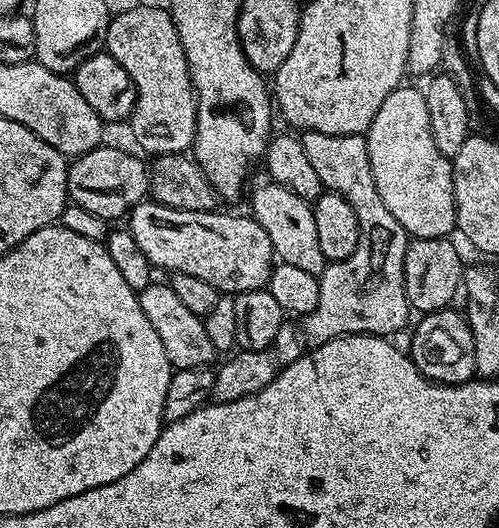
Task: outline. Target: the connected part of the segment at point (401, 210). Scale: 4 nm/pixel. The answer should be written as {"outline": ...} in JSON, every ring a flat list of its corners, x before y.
{"outline":[[409,84,393,90,388,100,380,104,380,112,376,112,364,137,368,144,368,160,372,164,372,180,376,180,376,192,380,192,380,200,384,200,388,212,396,216,407,235,415,238,445,238,453,235,456,230,454,167,451,159,445,158,440,148,436,148,436,140,432,140,425,93]]}

